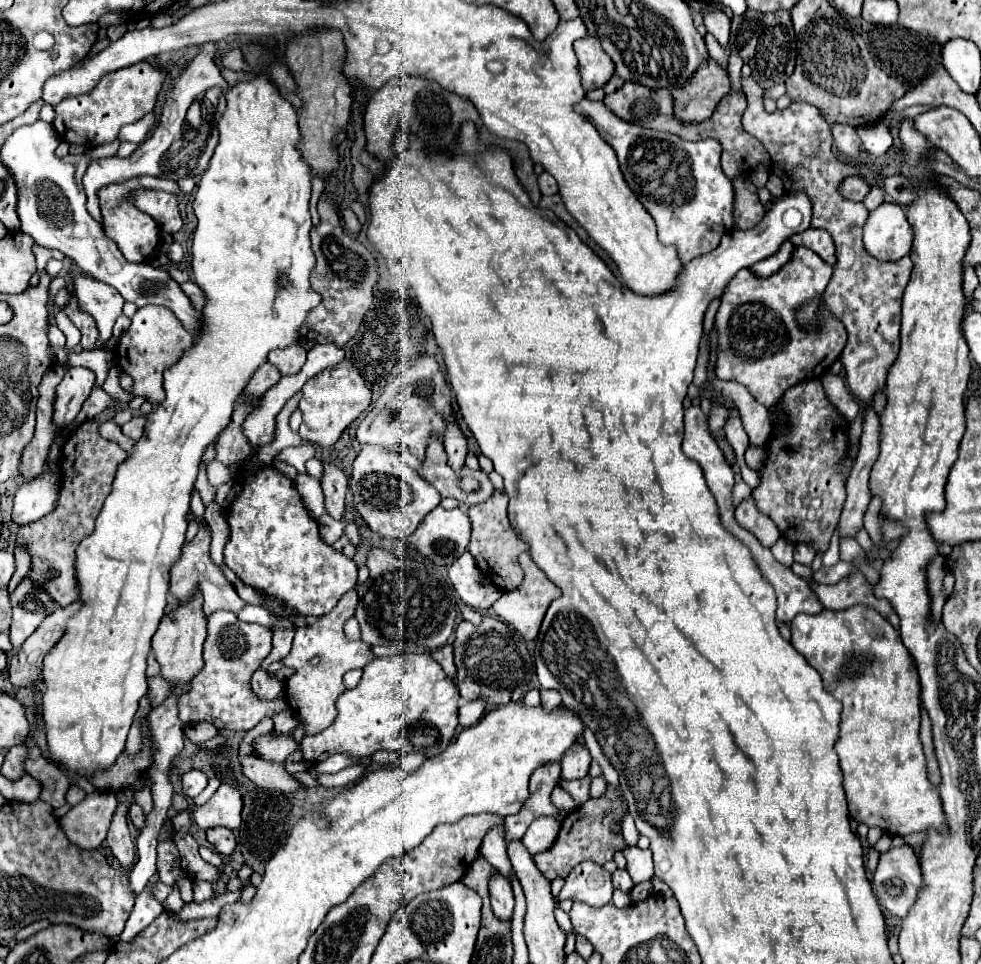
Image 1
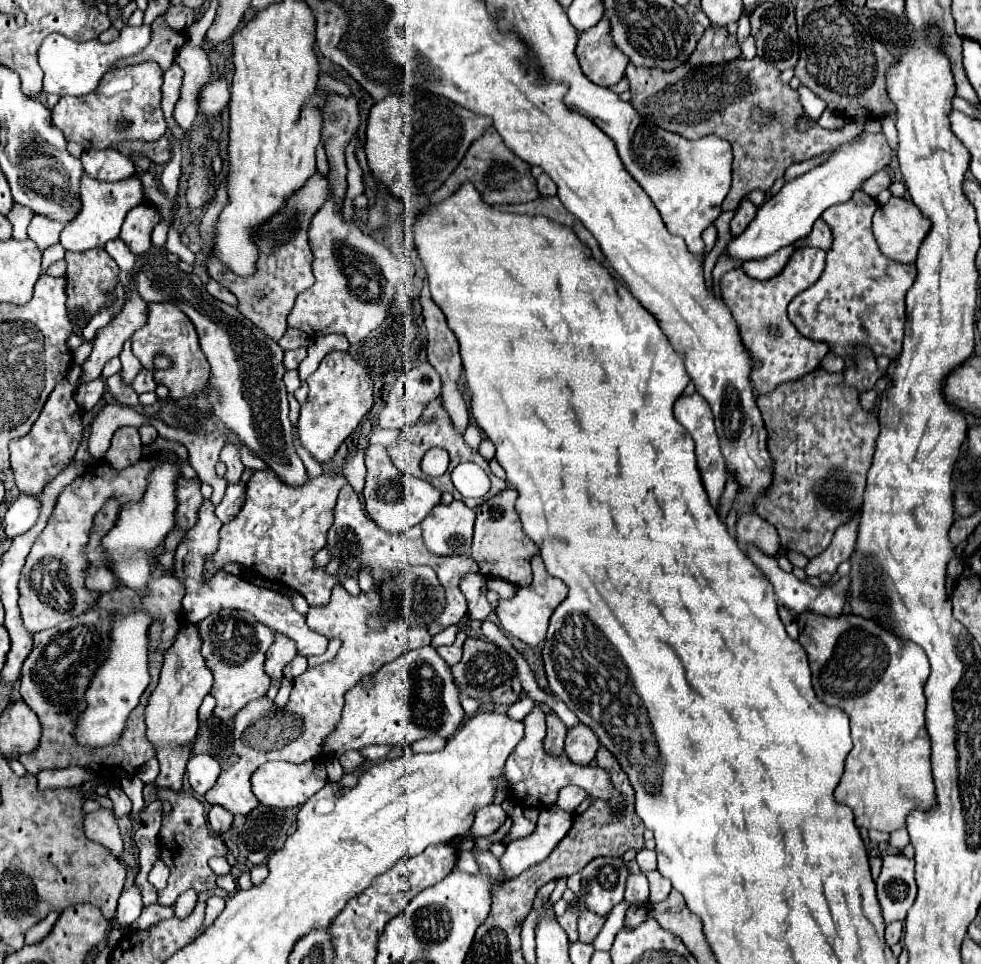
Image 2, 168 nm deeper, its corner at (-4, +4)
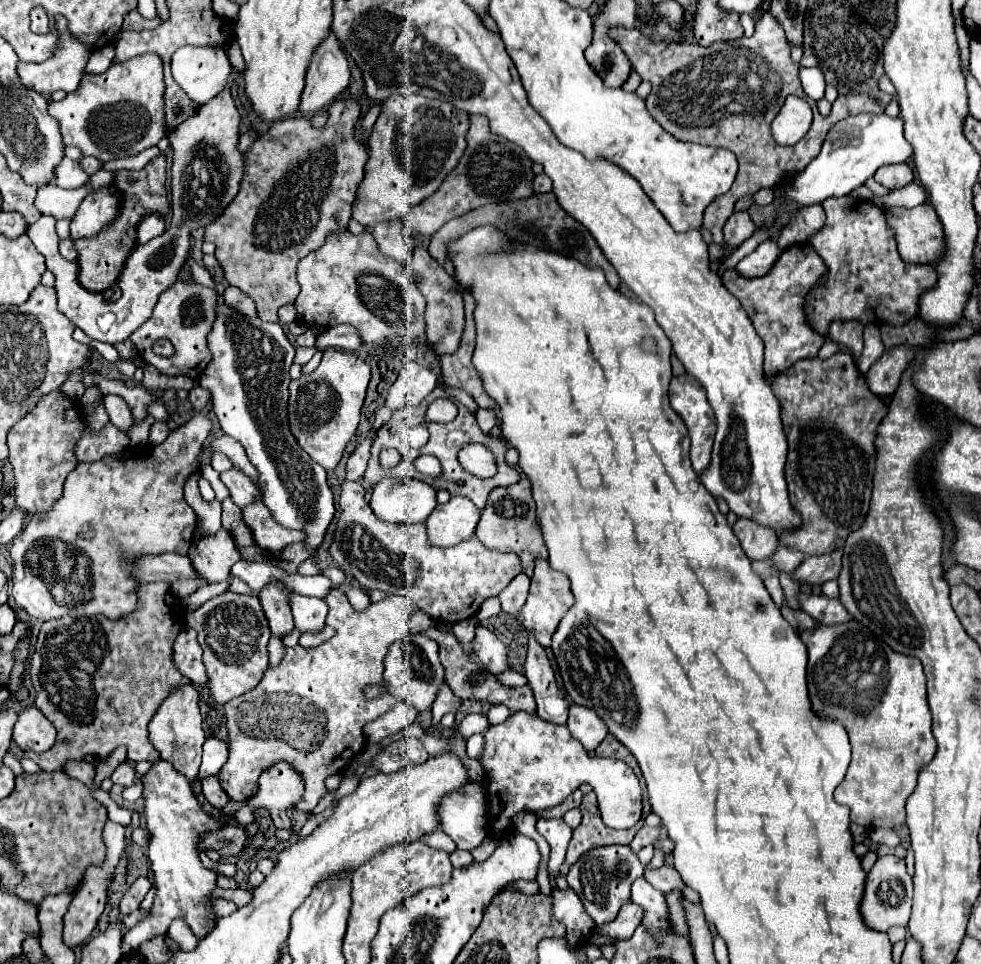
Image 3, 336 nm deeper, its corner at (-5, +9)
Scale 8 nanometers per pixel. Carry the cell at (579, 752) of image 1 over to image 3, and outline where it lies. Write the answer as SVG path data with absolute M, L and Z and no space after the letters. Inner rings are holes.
M571 704L567 724L571 736L577 738L587 752L593 752L609 732L605 722L591 708L577 706L577 704Z

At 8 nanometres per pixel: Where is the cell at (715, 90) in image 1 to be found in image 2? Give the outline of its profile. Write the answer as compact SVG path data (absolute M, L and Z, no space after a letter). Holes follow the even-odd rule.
M712 25L704 31L700 37L696 51L688 59L690 65L710 65L710 63L722 63L722 61L734 61L740 57L740 45L734 37L726 33L724 27Z

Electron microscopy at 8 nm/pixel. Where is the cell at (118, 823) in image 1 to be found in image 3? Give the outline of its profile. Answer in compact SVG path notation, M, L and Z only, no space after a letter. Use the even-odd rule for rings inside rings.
M125 760L125 762L121 762L121 764L117 766L117 770L113 772L111 780L113 780L115 784L121 784L121 786L131 786L131 784L133 784L133 780L135 780L135 770L133 770L133 766L129 764L129 760Z

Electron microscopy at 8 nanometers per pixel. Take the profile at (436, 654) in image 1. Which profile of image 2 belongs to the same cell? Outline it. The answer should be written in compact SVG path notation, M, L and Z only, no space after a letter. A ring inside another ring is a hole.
M458 631L456 641L454 641L452 645L448 645L448 647L438 647L436 651L438 651L438 655L452 667L452 665L456 665L456 663L460 661L460 657L462 657L462 645L464 645L464 641L466 641L466 633L464 633L464 631Z

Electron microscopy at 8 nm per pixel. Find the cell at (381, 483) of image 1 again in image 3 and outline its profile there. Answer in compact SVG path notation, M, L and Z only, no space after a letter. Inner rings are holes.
M387 478L373 486L371 508L375 516L391 524L425 522L437 506L435 490L421 480Z

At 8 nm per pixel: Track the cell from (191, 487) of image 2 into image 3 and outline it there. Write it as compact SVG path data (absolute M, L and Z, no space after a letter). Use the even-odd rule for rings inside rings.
M197 386L189 390L189 400L195 408L193 420L171 432L163 444L135 446L125 450L125 454L103 456L97 462L79 464L67 476L65 492L53 504L53 510L47 514L35 514L25 530L13 538L13 598L17 606L25 608L39 620L61 616L85 618L97 614L109 620L119 620L121 616L135 612L139 606L139 582L133 578L133 562L137 558L165 552L187 554L197 516L183 498L183 484L195 470L199 470L197 458L203 450L203 440L209 436L213 426L213 422L201 412L203 406L211 402L207 388Z

